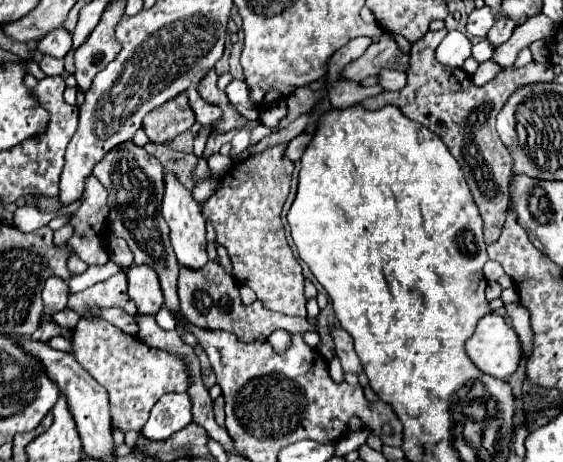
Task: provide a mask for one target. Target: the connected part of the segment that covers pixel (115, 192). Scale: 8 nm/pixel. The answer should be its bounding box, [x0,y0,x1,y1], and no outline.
[94,142,180,318]

